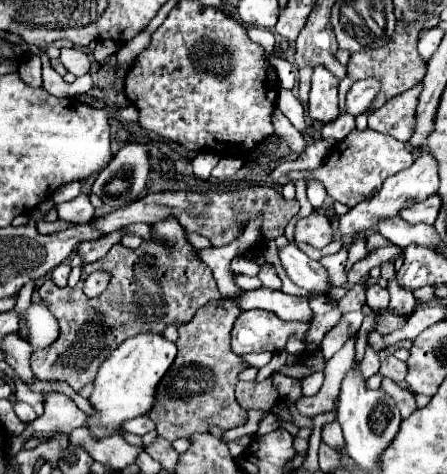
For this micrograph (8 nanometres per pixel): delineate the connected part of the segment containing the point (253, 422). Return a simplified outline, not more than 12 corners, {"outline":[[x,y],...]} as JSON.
{"outline":[[249,410],[244,425],[226,430],[225,443],[255,434],[265,412]]}

